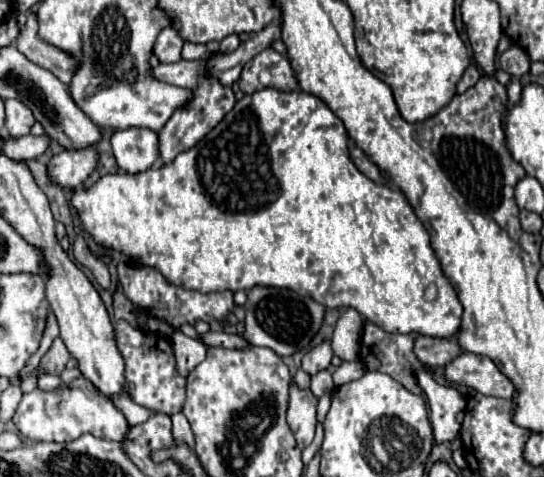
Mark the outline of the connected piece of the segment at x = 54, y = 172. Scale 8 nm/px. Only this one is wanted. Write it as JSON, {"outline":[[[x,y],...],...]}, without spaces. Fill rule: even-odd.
{"outline":[[[96,149],[62,151],[46,163],[46,171],[54,185],[62,189],[74,189],[80,187],[84,179],[94,171],[96,161],[98,161]]]}

